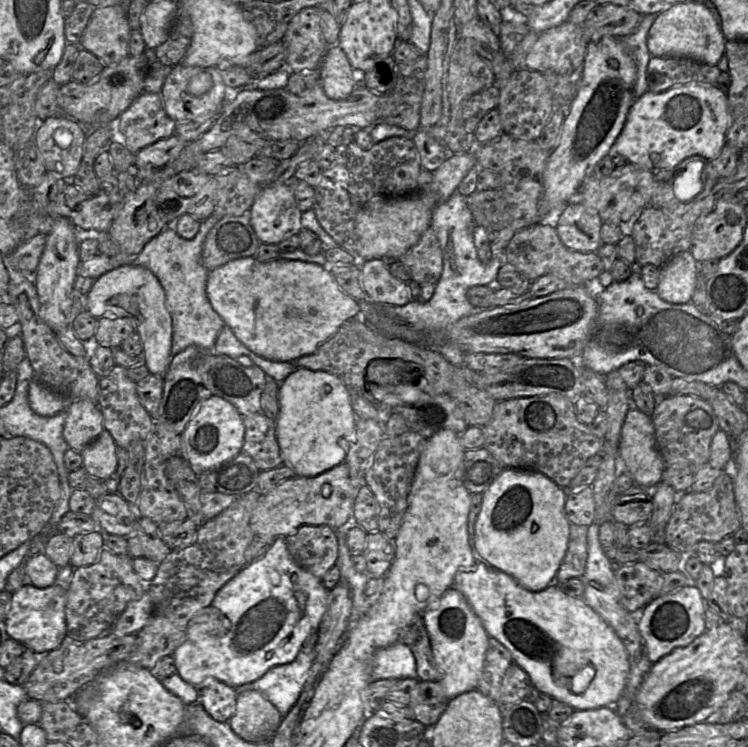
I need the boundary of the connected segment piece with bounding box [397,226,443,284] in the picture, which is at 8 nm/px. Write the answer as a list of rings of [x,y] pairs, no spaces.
[[[430,226],[418,243],[397,261],[408,268],[411,280],[419,284],[436,284],[442,274],[443,254],[433,228]]]

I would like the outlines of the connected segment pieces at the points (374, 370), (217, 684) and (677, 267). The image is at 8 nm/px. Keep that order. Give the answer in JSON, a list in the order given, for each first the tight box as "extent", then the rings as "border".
[{"extent":[367,358,422,386],"border":[[[378,358],[368,364],[367,376],[369,381],[381,386],[396,386],[401,383],[418,385],[422,368],[402,359]]]},{"extent":[198,677,236,722],"border":[[[213,677],[206,678],[199,686],[198,702],[216,721],[228,722],[236,709],[235,688]]]},{"extent":[659,251,698,304],"border":[[[689,251],[673,256],[660,268],[659,297],[671,304],[691,302],[698,275],[698,263]]]}]

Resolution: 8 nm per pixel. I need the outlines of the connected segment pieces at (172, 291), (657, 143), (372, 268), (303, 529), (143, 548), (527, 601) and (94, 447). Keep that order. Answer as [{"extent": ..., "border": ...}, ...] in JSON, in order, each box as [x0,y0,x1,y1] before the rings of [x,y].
[{"extent":[77,215,226,356],"border":[[[211,215],[201,221],[199,231],[192,239],[182,238],[173,225],[167,225],[145,244],[131,263],[120,264],[111,257],[98,253],[88,260],[80,261],[77,274],[96,279],[121,265],[133,264],[148,268],[158,278],[165,292],[166,307],[172,319],[172,356],[190,345],[214,349],[216,339],[226,323],[208,299],[206,284],[209,271],[202,264],[201,254],[208,232],[219,220]]]},{"extent":[613,83,729,171],"border":[[[688,83],[660,93],[647,91],[633,102],[613,152],[651,171],[674,170],[691,156],[717,158],[729,125],[727,95],[715,85]]]},{"extent":[361,258,412,306],"border":[[[381,258],[363,262],[361,284],[374,302],[403,306],[412,300],[407,282],[394,277],[389,271],[389,261]]]},{"extent":[285,525,338,580],"border":[[[303,525],[285,541],[294,562],[320,580],[336,565],[338,540],[328,525]]]},{"extent":[125,515,172,564],"border":[[[137,515],[135,528],[125,538],[128,542],[128,554],[133,558],[148,558],[159,564],[172,551],[162,539],[158,524],[149,518]]]},{"extent":[453,561,630,710],"border":[[[485,561],[459,570],[454,577],[453,588],[467,600],[488,635],[510,651],[514,663],[530,676],[533,686],[541,693],[567,703],[574,710],[596,709],[617,703],[630,670],[628,654],[614,630],[582,598],[567,595],[559,586],[530,591]]]},{"extent":[81,429,117,479],"border":[[[106,429],[90,442],[81,454],[83,458],[82,467],[88,474],[99,479],[116,476],[117,444]]]}]

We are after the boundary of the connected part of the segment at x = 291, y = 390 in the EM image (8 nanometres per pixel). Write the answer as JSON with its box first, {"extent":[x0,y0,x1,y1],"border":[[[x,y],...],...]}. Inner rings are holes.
{"extent":[276,368,357,477],"border":[[[296,368],[279,384],[278,403],[276,438],[283,464],[292,469],[297,477],[314,477],[345,462],[348,444],[344,438],[354,435],[357,419],[351,405],[349,389],[339,377],[322,370]],[[325,385],[331,387],[329,392],[325,391]]]}

